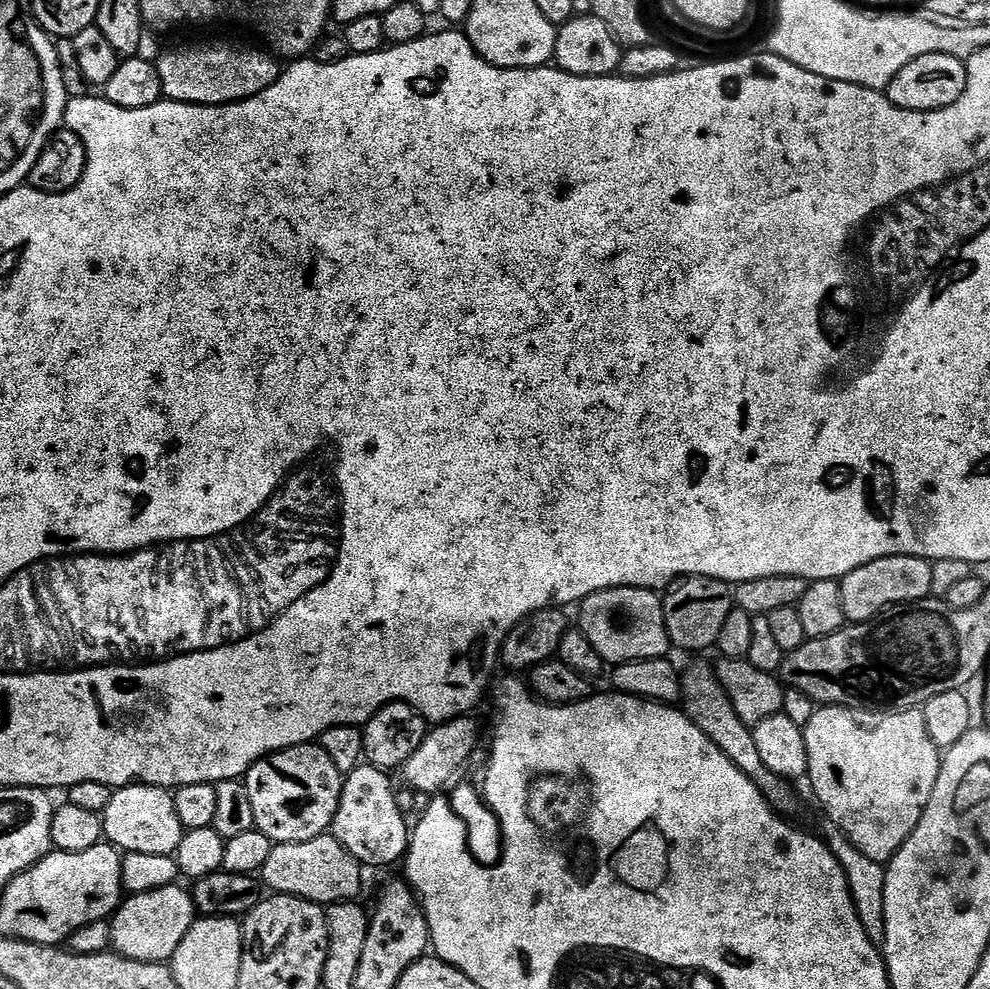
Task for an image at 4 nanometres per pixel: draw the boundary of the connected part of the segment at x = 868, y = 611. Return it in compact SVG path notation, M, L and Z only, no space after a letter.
M887 556L878 558L874 562L866 562L866 566L858 566L858 570L850 570L840 579L842 610L845 621L861 624L888 608L895 608L898 604L913 604L919 600L927 600L932 596L932 564L917 556Z

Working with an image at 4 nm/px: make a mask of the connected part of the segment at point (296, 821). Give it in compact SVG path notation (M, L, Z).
M309 742L262 757L249 770L246 783L254 810L255 831L266 834L273 845L297 844L310 842L331 829L342 798L344 776L319 743Z

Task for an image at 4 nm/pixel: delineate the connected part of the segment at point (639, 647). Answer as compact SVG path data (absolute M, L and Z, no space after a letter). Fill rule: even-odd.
M611 588L596 592L580 601L578 611L579 631L590 638L590 646L594 646L594 650L598 650L598 654L609 665L635 660L659 660L669 655L664 602L651 588Z

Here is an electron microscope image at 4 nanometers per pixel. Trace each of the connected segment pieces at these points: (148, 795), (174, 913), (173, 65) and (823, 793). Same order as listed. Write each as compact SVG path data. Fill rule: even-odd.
M127 784L124 788L117 788L110 798L110 806L102 813L104 821L103 839L121 853L127 854L162 854L175 856L178 846L182 842L186 829L182 822L178 822L178 810L174 810L172 792L166 788L156 788L153 784Z
M174 883L158 890L137 892L121 903L110 920L110 944L115 955L147 964L171 961L174 950L182 946L182 938L186 938L198 916L191 895L180 887L179 883Z
M200 44L197 48L180 48L177 52L164 52L160 56L160 60L155 61L158 78L160 79L161 93L169 100L177 100L183 104L206 104L209 106L219 106L221 104L239 104L242 100L249 100L258 94L262 94L262 90L266 90L273 82L280 77L282 71L281 65L267 51L255 52L252 48L231 48L228 44Z
M820 706L817 707L814 718L810 718L810 722L804 729L804 737L806 738L806 754L808 755L808 775L807 783L812 783L812 792L816 795L818 803L824 807L824 816L832 820L846 834L846 838L858 850L862 850L862 854L866 854L866 858L870 858L874 862L887 865L888 861L895 856L898 849L906 842L906 838L910 838L910 834L914 834L914 830L918 826L918 822L922 818L922 814L926 810L926 806L930 802L930 794L934 794L934 782L938 782L938 774L940 773L940 761L942 759L941 749L930 738L930 734L926 734L926 718L923 711L919 707L913 706L903 710L892 710L877 722L876 728L859 728L851 711L839 706Z

